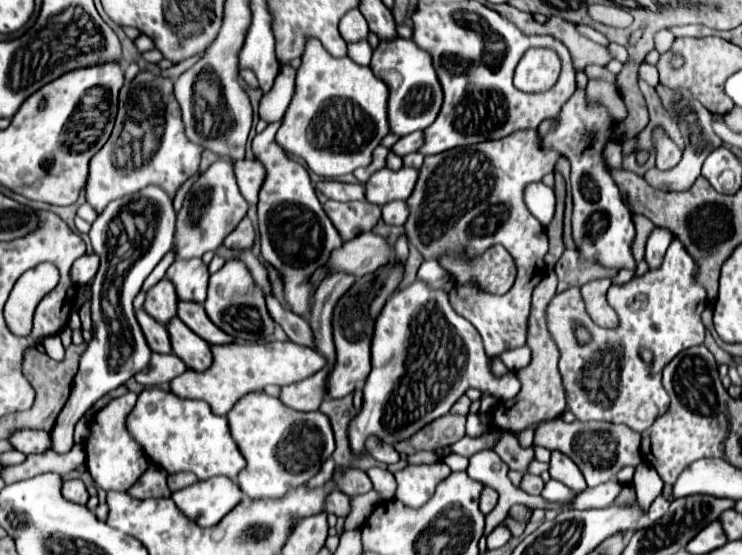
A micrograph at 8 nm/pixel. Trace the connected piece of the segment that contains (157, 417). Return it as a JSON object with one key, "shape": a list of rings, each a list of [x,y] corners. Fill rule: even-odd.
{"shape":[[[144,388],[138,394],[136,406],[126,416],[126,430],[150,460],[168,474],[192,472],[198,480],[212,476],[228,476],[234,480],[244,468],[244,456],[228,434],[226,418],[212,414],[210,406],[202,400],[184,400],[162,388]]]}

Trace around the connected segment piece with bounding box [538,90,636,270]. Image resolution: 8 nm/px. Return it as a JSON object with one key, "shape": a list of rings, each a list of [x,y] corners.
{"shape":[[[584,90],[574,92],[574,96],[562,106],[558,116],[558,126],[552,130],[552,120],[546,120],[540,124],[542,144],[546,148],[558,150],[562,156],[566,156],[572,164],[572,198],[574,198],[574,212],[572,212],[572,238],[576,242],[580,260],[592,260],[602,264],[604,268],[628,268],[636,270],[636,262],[632,256],[632,244],[634,244],[634,222],[632,212],[622,202],[620,190],[616,190],[616,184],[612,182],[612,176],[604,164],[604,144],[608,140],[614,140],[612,126],[614,120],[608,116],[608,112],[602,106],[590,106],[584,100]]]}

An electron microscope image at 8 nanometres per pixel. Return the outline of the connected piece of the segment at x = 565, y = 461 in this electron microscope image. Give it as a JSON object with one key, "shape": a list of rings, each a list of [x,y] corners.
{"shape":[[[554,450],[552,452],[552,458],[550,458],[550,476],[554,480],[560,480],[564,482],[566,486],[572,486],[578,492],[582,492],[586,488],[586,482],[584,482],[584,476],[582,472],[578,470],[578,466],[562,452]]]}

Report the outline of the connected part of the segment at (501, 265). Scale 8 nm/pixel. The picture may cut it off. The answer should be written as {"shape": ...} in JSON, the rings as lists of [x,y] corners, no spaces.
{"shape":[[[492,246],[474,262],[468,262],[464,256],[442,258],[440,264],[456,282],[476,280],[482,290],[490,294],[508,292],[512,280],[516,278],[514,258],[504,246]]]}

